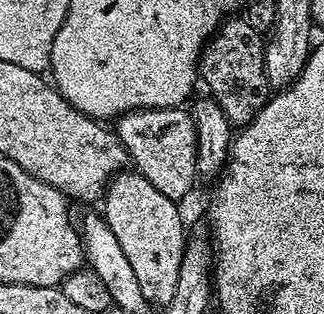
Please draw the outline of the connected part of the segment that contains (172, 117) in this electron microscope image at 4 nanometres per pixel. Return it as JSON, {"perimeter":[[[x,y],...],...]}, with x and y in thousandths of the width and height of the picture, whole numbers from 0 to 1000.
{"perimeter":[[[469,341],[448,354],[395,354],[361,382],[358,427],[383,462],[398,516],[410,522],[426,554],[444,561],[469,589],[481,589],[481,602],[494,602],[506,627],[562,640],[583,615],[599,570],[605,573],[611,538],[611,439],[583,350]]]}

